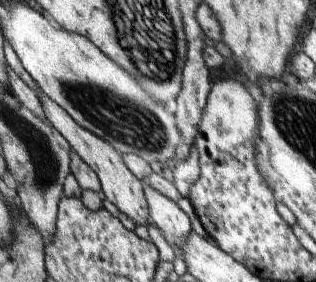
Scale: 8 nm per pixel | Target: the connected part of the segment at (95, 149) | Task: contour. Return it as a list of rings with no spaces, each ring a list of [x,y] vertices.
[[[40,91],[40,103],[44,108],[46,119],[51,126],[60,132],[69,146],[80,156],[98,176],[101,183],[101,191],[104,193],[108,202],[111,202],[118,210],[132,219],[136,226],[148,225],[150,222],[150,210],[146,196],[144,195],[144,186],[141,180],[138,180],[124,164],[122,156],[102,138],[95,136],[92,132],[79,126],[58,104],[55,104],[43,91]]]

